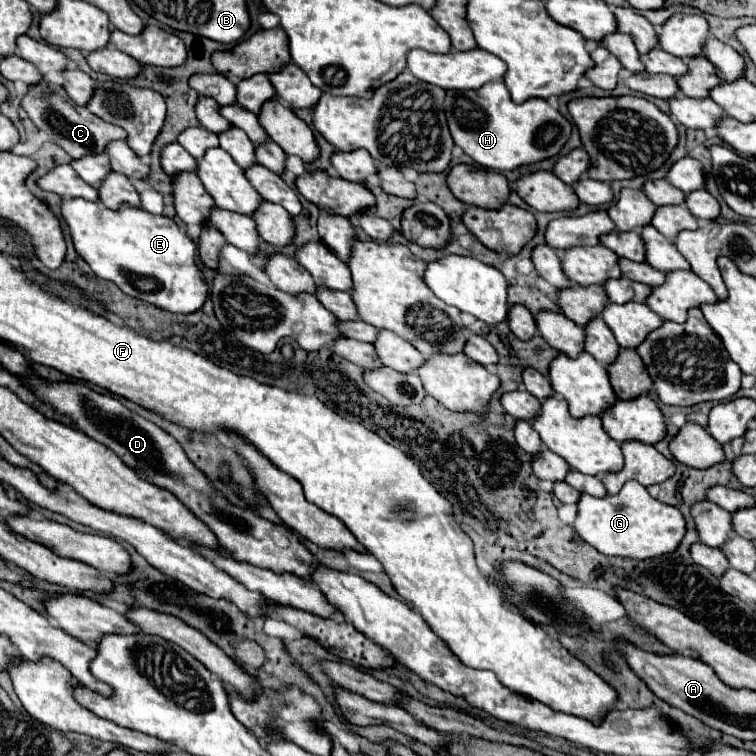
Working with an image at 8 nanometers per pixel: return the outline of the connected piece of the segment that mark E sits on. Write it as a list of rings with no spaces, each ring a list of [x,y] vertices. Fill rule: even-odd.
[[[64,199],[62,215],[70,227],[76,251],[100,279],[112,281],[126,295],[170,313],[202,309],[208,297],[208,283],[196,265],[196,245],[172,219],[128,205],[112,211],[100,201],[92,203],[86,199]]]

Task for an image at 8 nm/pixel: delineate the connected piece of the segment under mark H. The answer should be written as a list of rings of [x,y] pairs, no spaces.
[[[502,81],[488,83],[480,91],[448,91],[444,109],[454,143],[480,167],[494,171],[514,171],[556,157],[572,135],[572,125],[544,99],[516,105]]]

